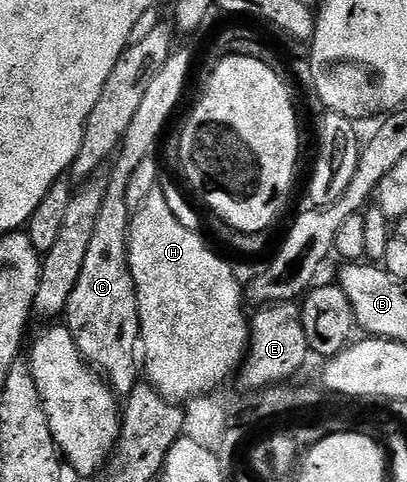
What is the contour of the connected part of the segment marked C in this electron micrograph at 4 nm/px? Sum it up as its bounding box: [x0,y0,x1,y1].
[64,48,190,396]

